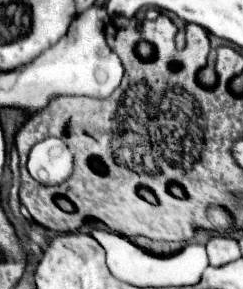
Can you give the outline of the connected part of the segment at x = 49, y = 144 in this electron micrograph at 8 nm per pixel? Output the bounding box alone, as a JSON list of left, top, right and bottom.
[27,138,73,186]

